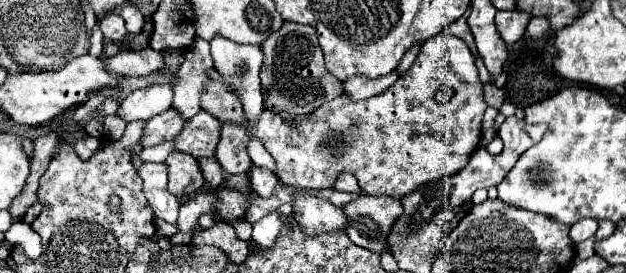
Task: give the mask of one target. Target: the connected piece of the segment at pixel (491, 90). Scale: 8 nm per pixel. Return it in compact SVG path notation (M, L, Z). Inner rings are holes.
M491 82L491 84L487 84L485 86L485 90L483 90L483 96L485 96L485 102L489 104L489 106L493 106L493 108L501 108L501 104L503 104L503 100L505 100L505 96L503 96L503 92Z

